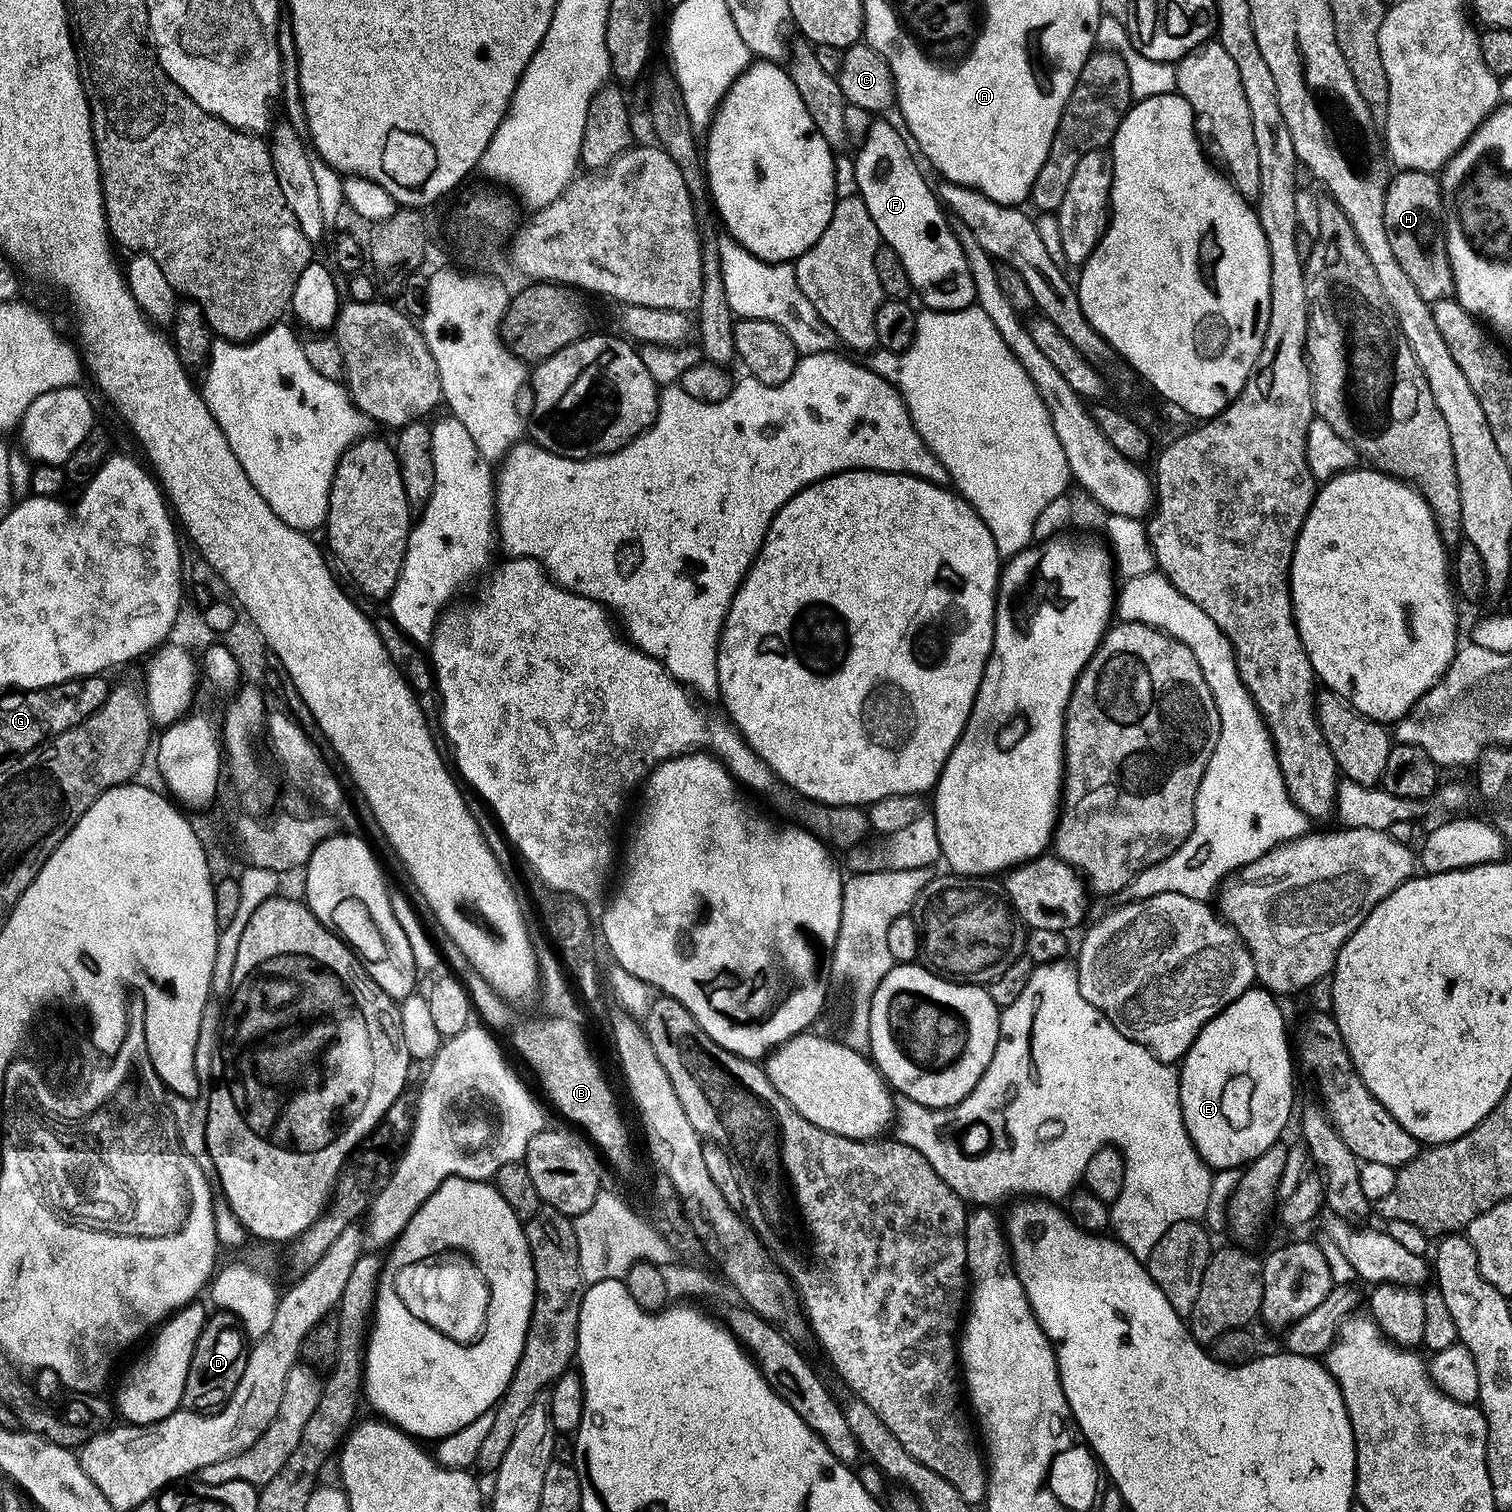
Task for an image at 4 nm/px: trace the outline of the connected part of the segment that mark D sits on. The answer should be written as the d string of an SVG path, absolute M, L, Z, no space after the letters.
M216 1310L209 1315L206 1326L202 1326L198 1346L194 1346L194 1358L190 1358L190 1374L186 1374L183 1407L187 1411L207 1414L223 1408L234 1394L242 1370L246 1370L248 1348L244 1340L246 1336L235 1312Z

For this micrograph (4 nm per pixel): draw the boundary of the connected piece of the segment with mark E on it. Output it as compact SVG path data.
M1253 986L1247 988L1234 1002L1230 1002L1230 1006L1226 1006L1213 1020L1208 1020L1202 1026L1202 1030L1198 1034L1198 1038L1194 1038L1194 1042L1190 1046L1190 1050L1184 1056L1182 1063L1178 1068L1180 1077L1180 1105L1182 1106L1182 1118L1186 1126L1186 1134L1190 1138L1190 1142L1194 1142L1194 1146L1198 1150L1198 1154L1207 1163L1209 1168L1219 1170L1219 1168L1236 1168L1247 1166L1252 1161L1258 1159L1266 1150L1270 1150L1270 1146L1274 1146L1281 1139L1280 1135L1284 1132L1284 1127L1288 1124L1288 1119L1293 1119L1294 1108L1292 1112L1292 1064L1294 1068L1294 1052L1288 1048L1288 1028L1284 1025L1284 1012L1280 1009L1280 1004L1275 995L1266 988Z

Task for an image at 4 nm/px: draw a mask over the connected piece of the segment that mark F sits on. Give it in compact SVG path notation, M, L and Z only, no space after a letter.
M888 118L871 121L868 136L855 149L858 195L866 202L866 210L870 210L881 241L902 258L902 266L906 266L906 274L910 274L913 293L924 299L923 307L937 312L967 309L975 301L976 287L970 278L970 266L966 266L966 254L962 254L962 246L952 233L949 217L944 217L945 209L933 185L928 185L916 169L917 157L909 141L899 127L896 129L884 119Z

